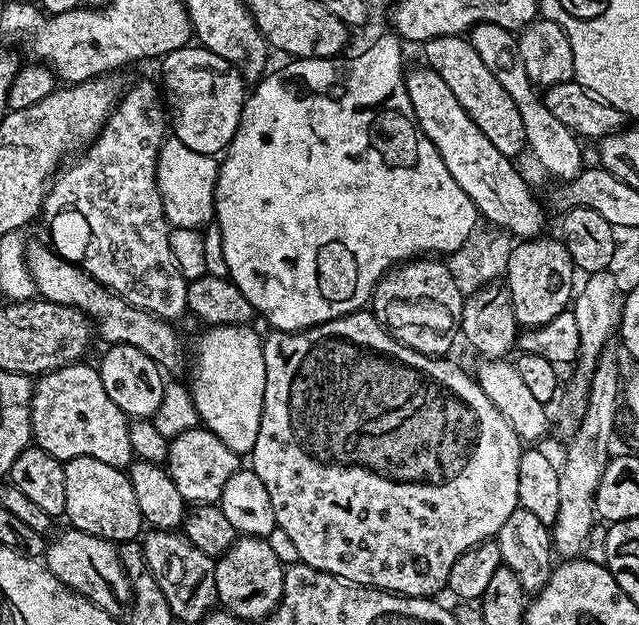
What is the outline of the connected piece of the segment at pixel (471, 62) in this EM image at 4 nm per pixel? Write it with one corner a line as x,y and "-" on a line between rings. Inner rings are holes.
465,35
441,36
425,41
424,48
426,48
425,63
436,74
440,74
440,78
444,78
452,94
456,94
456,102
464,106
464,110
472,118
472,122
480,126
488,142
492,142
492,146
496,146
500,154
518,158
518,155
527,147
523,119
520,118
511,95
500,86
492,71
484,66
483,59
473,49
469,39

